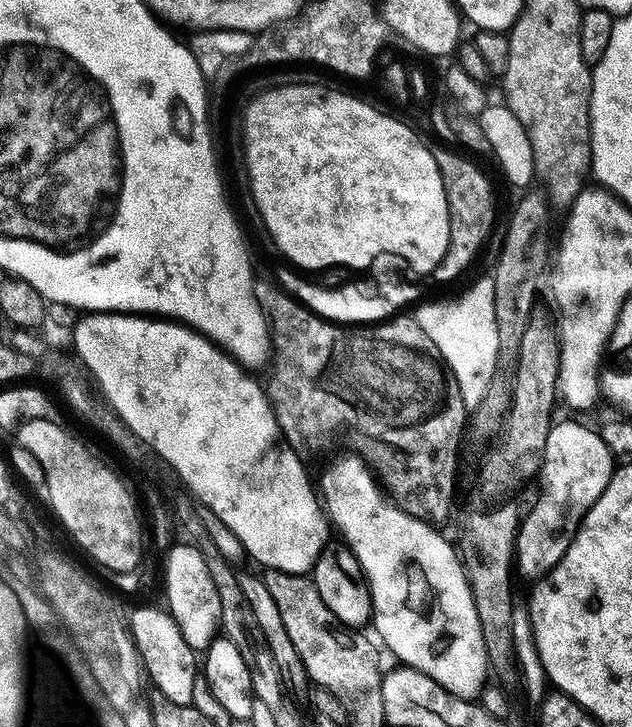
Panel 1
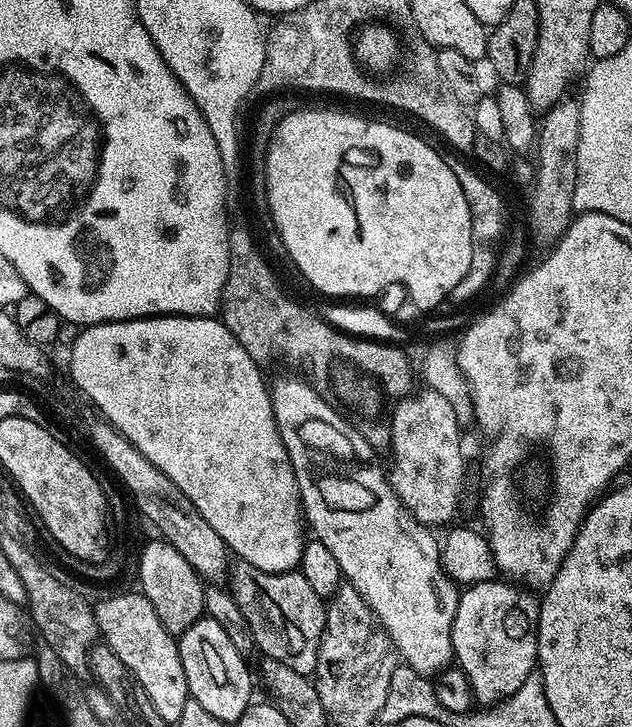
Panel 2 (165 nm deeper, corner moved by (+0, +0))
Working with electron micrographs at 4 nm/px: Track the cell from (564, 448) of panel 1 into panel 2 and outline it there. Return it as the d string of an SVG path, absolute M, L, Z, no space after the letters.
M495 578L469 585L461 591L458 610L452 623L451 642L455 663L470 678L473 697L481 705L500 703L522 686L529 674L535 671L537 654L537 626L540 620L539 597L520 592L517 583Z

